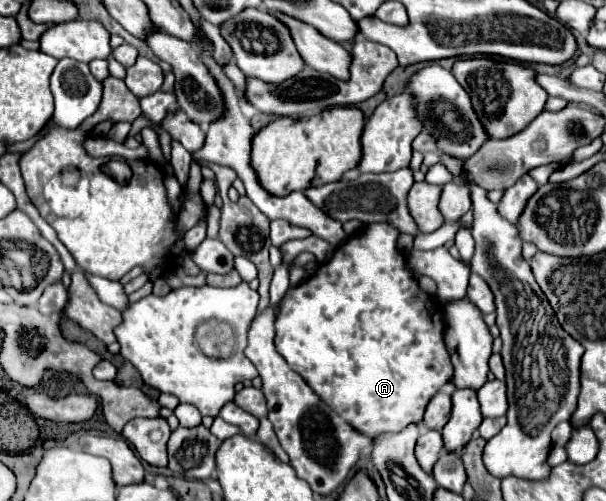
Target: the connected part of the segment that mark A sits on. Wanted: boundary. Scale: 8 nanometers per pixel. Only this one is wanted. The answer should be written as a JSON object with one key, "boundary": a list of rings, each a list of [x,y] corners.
{"boundary":[[[389,223],[363,225],[361,231],[353,233],[345,241],[345,245],[335,249],[331,259],[327,263],[319,265],[317,271],[305,283],[301,283],[297,287],[291,287],[285,293],[285,297],[281,299],[281,303],[277,307],[277,317],[275,317],[275,347],[277,347],[277,353],[281,357],[285,357],[285,361],[305,379],[305,383],[313,389],[313,393],[319,395],[319,399],[323,403],[327,403],[335,413],[343,415],[345,421],[353,429],[357,429],[359,433],[365,433],[369,439],[375,439],[375,437],[385,435],[385,433],[399,433],[407,425],[419,423],[423,419],[423,413],[425,413],[425,407],[427,407],[429,399],[443,385],[447,385],[449,379],[453,377],[451,355],[449,355],[449,351],[445,347],[445,339],[443,339],[443,331],[445,331],[443,303],[435,295],[429,295],[419,287],[419,275],[411,273],[405,255],[397,247],[397,239],[399,239],[399,231]]]}

